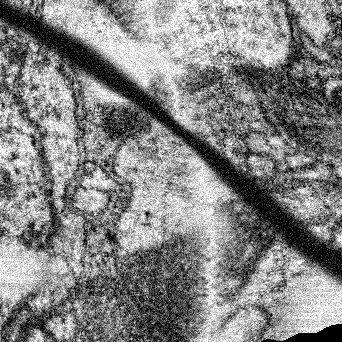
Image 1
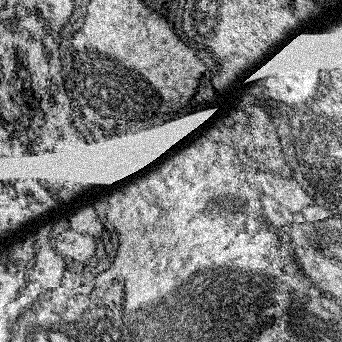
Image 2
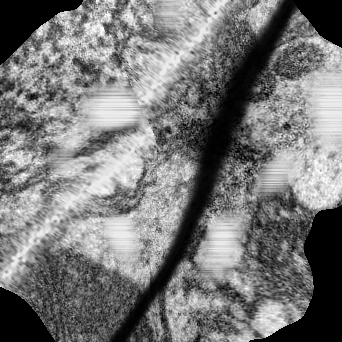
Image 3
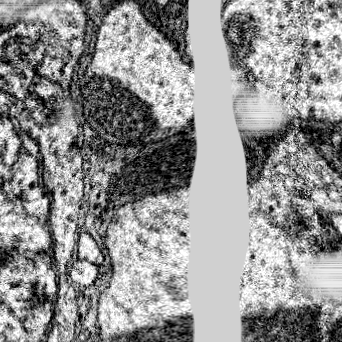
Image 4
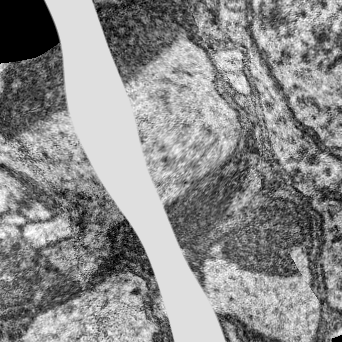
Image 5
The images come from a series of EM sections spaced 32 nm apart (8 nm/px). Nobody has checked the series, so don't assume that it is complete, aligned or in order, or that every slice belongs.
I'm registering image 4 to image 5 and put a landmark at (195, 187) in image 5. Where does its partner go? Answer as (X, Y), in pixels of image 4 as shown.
(151, 196)

